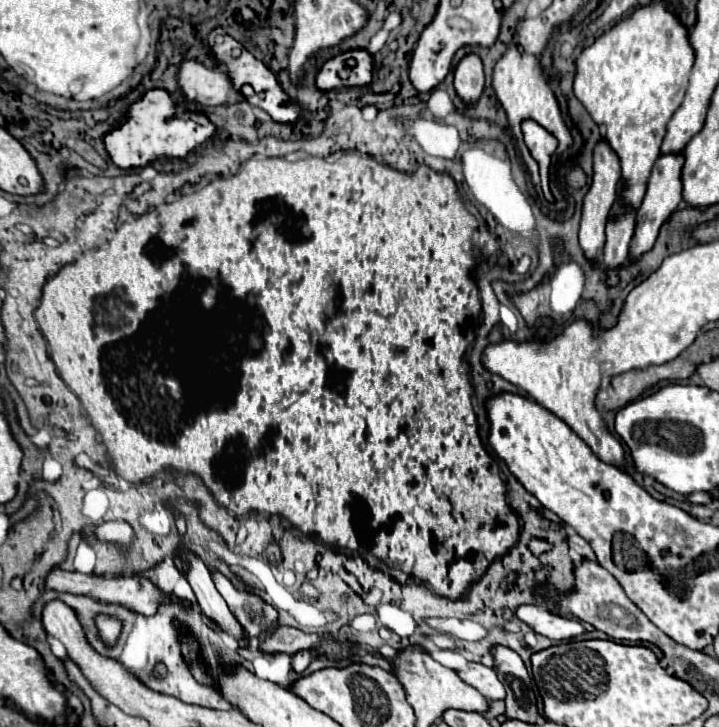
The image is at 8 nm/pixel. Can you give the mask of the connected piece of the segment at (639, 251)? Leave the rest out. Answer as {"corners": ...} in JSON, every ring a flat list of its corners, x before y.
{"corners":[[667,154,655,162,649,184,647,184,647,194,635,214,635,234,631,240,631,254,629,254,631,262,637,262,645,252,649,252,653,248,661,226,679,208,681,188,683,188,681,186,681,168,683,168,683,154]]}

